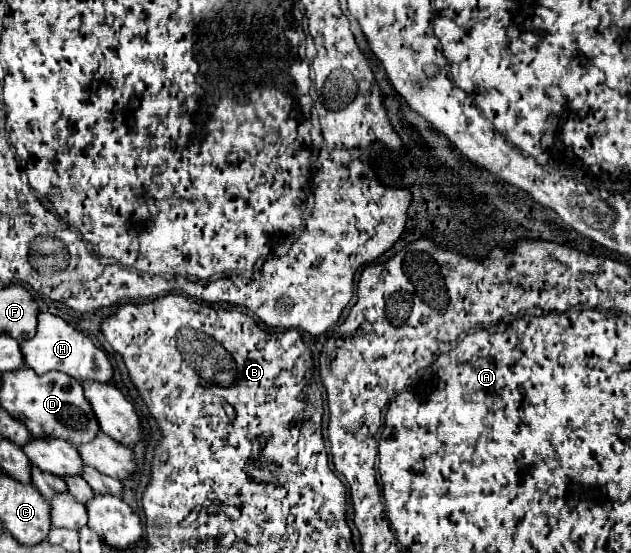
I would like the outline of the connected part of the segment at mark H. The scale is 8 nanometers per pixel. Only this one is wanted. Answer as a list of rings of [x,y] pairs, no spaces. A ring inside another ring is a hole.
[[[40,312],[38,314],[38,328],[34,338],[28,338],[26,342],[20,344],[24,362],[36,372],[36,374],[44,374],[50,370],[60,370],[76,380],[96,380],[96,382],[108,382],[112,378],[112,364],[108,360],[108,356],[94,346],[94,342],[84,336],[82,332],[78,332],[76,328],[72,328],[68,322],[64,322],[62,318],[48,314],[48,312]]]

